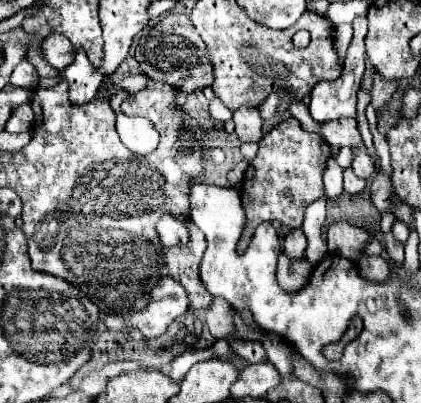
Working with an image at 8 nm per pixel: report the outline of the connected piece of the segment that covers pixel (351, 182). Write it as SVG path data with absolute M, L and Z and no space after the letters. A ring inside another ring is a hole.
M345 170L345 192L347 194L361 194L365 190L365 180L357 178L351 170Z

